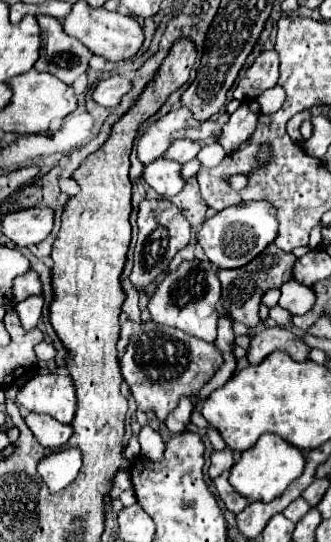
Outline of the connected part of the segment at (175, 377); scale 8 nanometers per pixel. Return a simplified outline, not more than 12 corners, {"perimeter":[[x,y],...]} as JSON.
{"perimeter":[[149,320],[119,358],[159,420],[223,364],[215,344]]}

